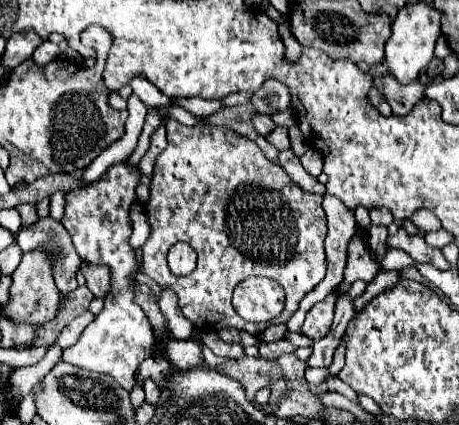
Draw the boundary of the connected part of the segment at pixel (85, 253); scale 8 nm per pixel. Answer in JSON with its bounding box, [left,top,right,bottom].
[62,164,154,392]

